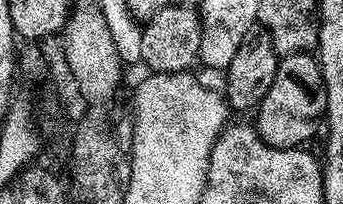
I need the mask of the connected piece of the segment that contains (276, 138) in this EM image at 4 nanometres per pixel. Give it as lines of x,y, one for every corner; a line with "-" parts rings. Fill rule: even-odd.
311,53
284,55
279,60
273,85
269,85
269,93
254,108
253,126
261,141
273,145
273,149
302,148
318,131
320,134
326,114
327,87
323,84
318,58

